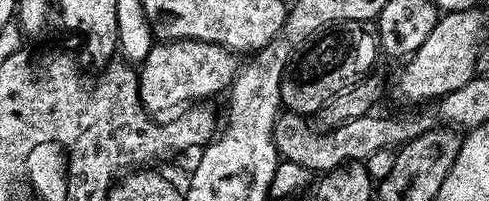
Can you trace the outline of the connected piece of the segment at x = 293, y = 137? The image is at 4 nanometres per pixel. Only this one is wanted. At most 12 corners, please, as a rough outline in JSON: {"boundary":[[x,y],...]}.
{"boundary":[[282,113],[274,140],[282,159],[324,174],[395,150],[432,129],[427,114],[357,116],[313,130]]}

